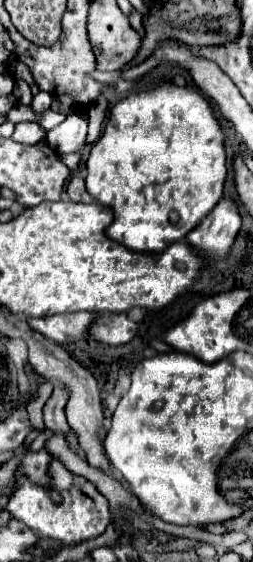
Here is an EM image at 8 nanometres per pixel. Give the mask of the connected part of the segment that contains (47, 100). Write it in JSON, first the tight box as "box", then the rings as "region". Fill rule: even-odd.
{"box":[31,91,53,115],"region":[[[41,91],[39,95],[33,97],[31,109],[33,109],[35,115],[41,115],[41,113],[45,113],[47,109],[51,109],[51,103],[53,103],[53,97],[51,97],[51,95],[45,95],[45,91]]]}

